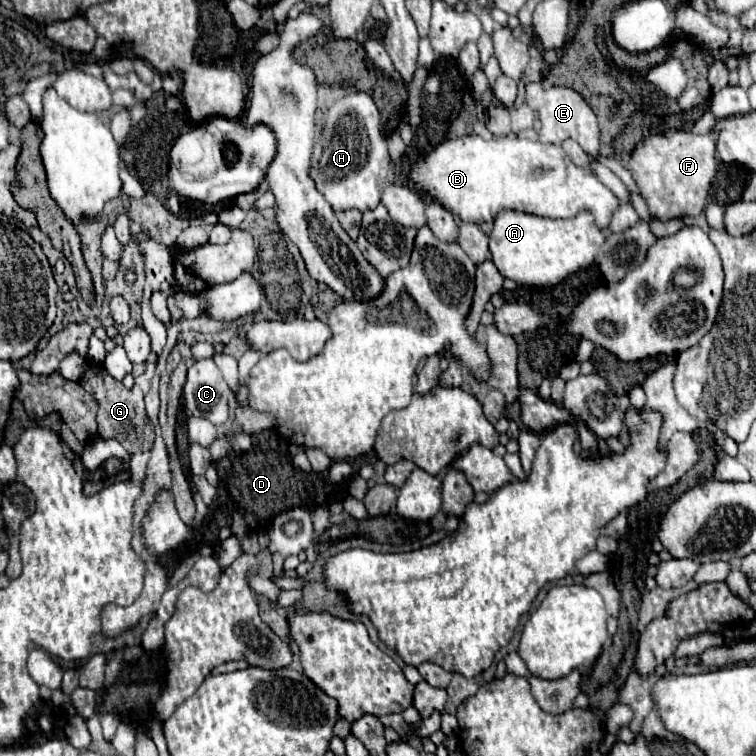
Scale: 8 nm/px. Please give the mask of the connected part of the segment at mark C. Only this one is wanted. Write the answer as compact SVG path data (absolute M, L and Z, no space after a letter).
M200 359L188 369L184 385L184 407L194 417L204 417L214 425L228 421L230 387L214 359Z

